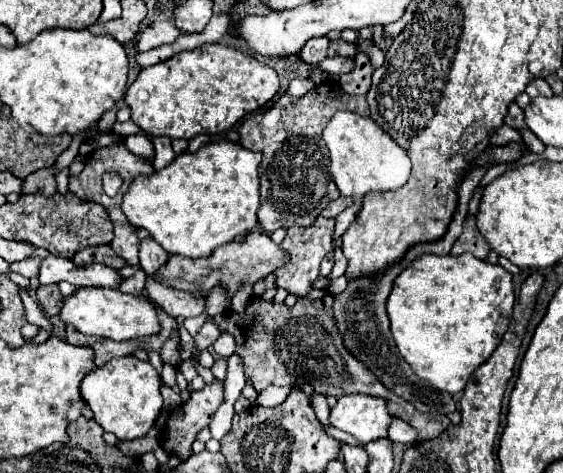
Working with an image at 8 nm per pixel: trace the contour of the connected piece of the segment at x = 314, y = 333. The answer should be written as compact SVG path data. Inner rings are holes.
M313 290L295 302L293 308L277 304L275 300L259 300L253 296L247 302L245 316L225 310L213 316L213 322L221 332L229 332L235 338L235 352L243 360L245 378L251 380L253 388L261 392L265 386L303 386L309 384L317 394L341 398L345 394L369 394L387 400L387 408L395 418L411 424L419 440L437 438L451 422L447 416L429 416L417 412L407 400L389 392L361 362L353 360L351 352L343 346L341 334L333 320L333 294L329 290Z

